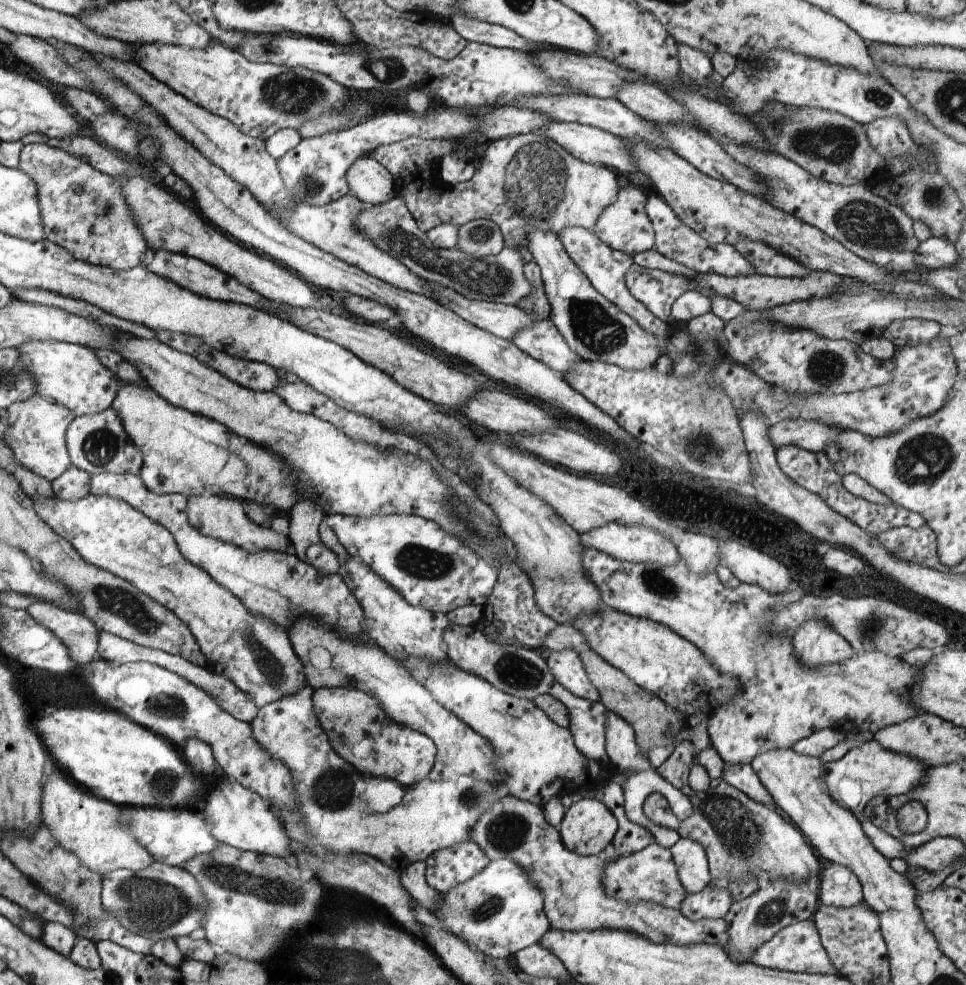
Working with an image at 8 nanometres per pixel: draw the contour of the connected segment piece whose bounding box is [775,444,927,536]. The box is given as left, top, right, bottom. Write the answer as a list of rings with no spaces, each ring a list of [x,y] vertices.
[[[792,444],[776,449],[775,456],[780,471],[785,476],[788,476],[788,479],[796,482],[805,490],[815,493],[831,510],[854,522],[860,529],[863,529],[870,535],[878,536],[892,527],[907,525],[908,527],[918,529],[927,524],[920,514],[908,511],[899,505],[893,503],[888,505],[872,503],[851,494],[843,486],[843,476],[833,468],[825,451],[820,453],[809,452]]]

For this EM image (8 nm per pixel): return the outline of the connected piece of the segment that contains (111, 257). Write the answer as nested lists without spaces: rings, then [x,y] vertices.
[[[48,144],[23,146],[17,168],[32,177],[39,190],[39,205],[42,224],[45,226],[45,239],[67,249],[80,261],[108,266],[116,271],[128,271],[143,263],[149,242],[133,217],[126,194],[123,195],[121,191],[121,184],[114,177],[96,170],[92,164],[84,162],[80,157],[64,149],[48,146]]]

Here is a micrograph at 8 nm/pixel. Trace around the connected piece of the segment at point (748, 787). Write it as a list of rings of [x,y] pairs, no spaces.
[[[735,763],[724,764],[723,780],[733,788],[744,792],[751,800],[758,801],[761,804],[770,804],[774,806],[771,794],[759,780],[758,774],[750,765]]]

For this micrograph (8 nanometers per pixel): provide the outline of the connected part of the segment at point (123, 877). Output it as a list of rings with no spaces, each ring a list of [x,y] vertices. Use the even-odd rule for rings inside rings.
[[[154,862],[145,870],[134,873],[119,869],[102,876],[102,904],[107,913],[115,913],[123,928],[130,932],[158,940],[188,937],[202,927],[209,904],[203,888],[190,872],[182,867],[170,867]]]

